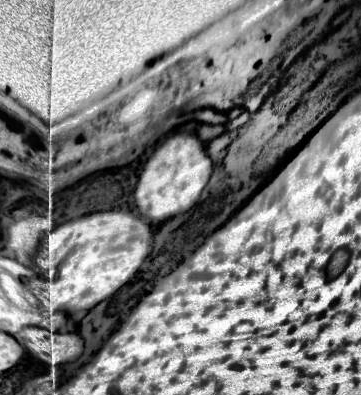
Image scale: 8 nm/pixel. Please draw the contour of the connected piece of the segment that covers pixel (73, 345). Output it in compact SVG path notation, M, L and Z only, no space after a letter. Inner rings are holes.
M39 333L37 341L41 343L47 337L47 361L41 361L45 365L63 365L63 363L71 363L75 359L81 357L83 353L83 339L77 333Z

